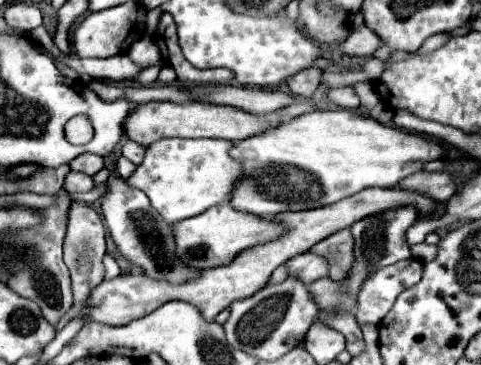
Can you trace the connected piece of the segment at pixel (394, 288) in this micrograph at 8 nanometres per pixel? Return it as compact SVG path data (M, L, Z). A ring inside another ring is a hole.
M412 257L368 275L360 287L358 305L354 309L358 323L378 325L392 309L396 297L422 279L422 269L422 261Z

